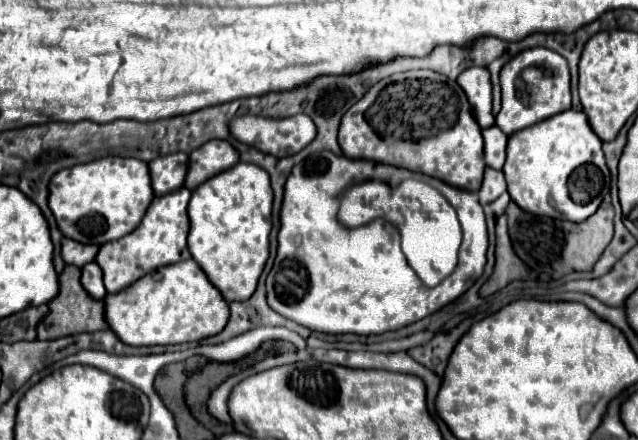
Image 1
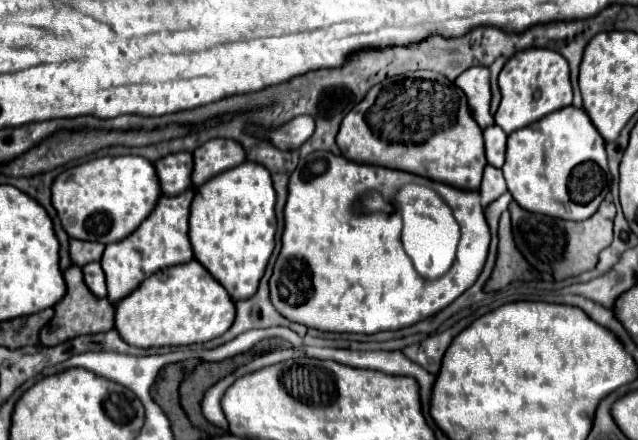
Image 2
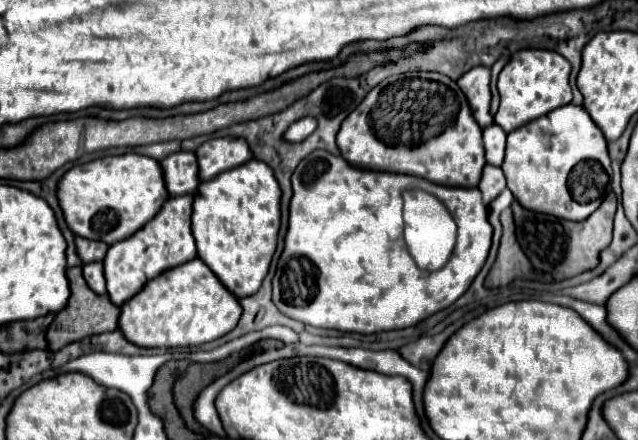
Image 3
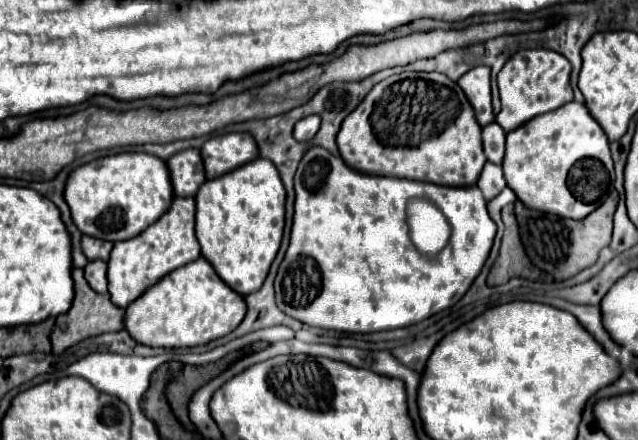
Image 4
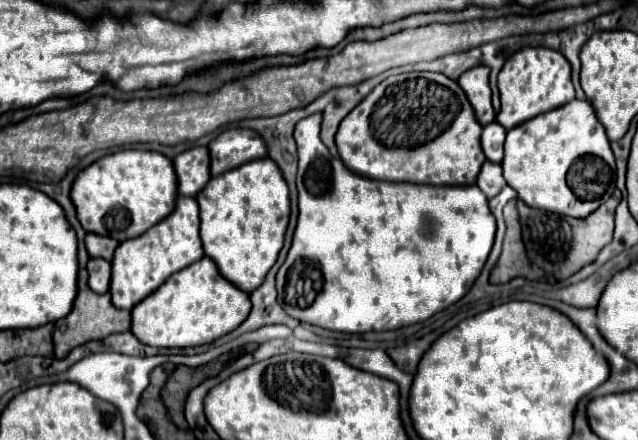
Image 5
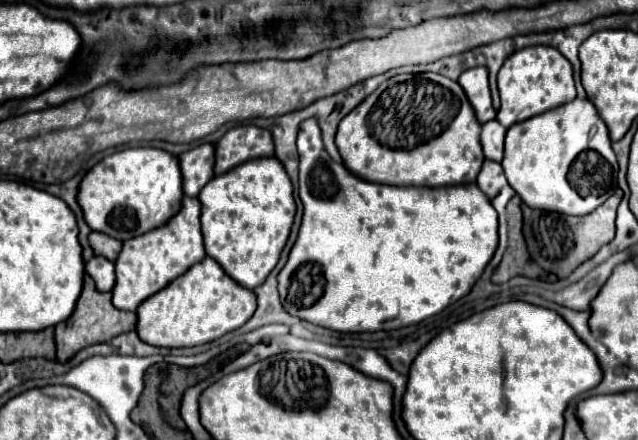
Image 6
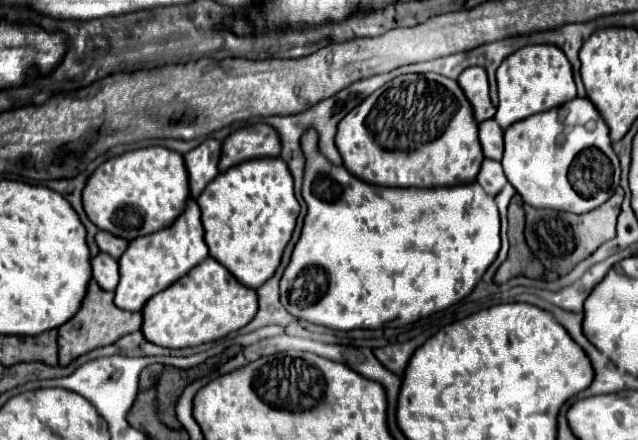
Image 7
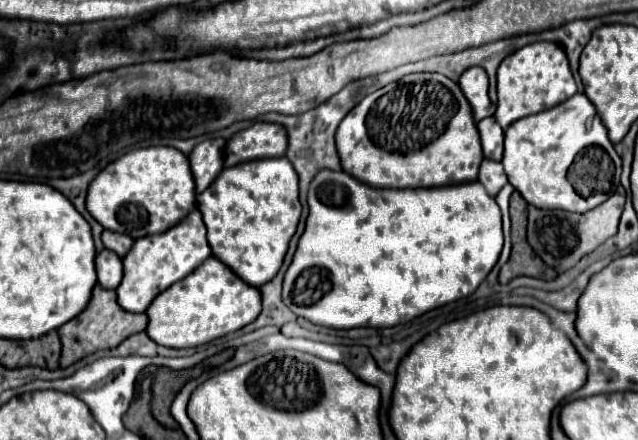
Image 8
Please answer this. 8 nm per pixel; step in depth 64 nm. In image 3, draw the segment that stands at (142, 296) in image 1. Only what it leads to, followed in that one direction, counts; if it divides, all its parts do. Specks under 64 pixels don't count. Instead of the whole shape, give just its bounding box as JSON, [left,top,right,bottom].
[118,258,240,348]

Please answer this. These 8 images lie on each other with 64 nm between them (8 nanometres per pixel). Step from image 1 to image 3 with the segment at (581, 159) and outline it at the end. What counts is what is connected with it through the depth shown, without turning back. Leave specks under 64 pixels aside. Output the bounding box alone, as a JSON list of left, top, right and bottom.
[502,104,610,220]

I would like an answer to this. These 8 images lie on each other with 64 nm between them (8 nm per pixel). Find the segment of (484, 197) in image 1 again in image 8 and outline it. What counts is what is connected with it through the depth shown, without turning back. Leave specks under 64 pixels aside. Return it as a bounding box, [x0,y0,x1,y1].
[478,158,508,196]

